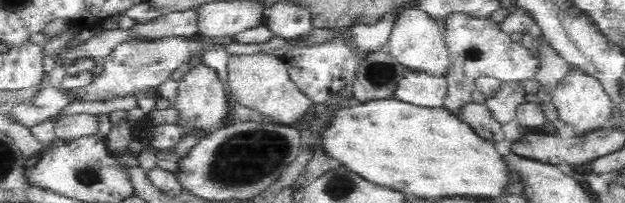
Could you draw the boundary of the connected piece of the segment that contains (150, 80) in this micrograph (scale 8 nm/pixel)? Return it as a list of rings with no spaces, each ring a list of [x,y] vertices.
[[[273,36],[267,43],[261,45],[215,45],[176,37],[151,43],[126,41],[104,58],[104,70],[99,75],[95,75],[90,84],[70,89],[60,87],[60,93],[64,95],[66,105],[72,102],[108,102],[108,100],[114,100],[118,96],[126,96],[126,94],[133,92],[141,93],[141,90],[145,88],[158,87],[160,84],[168,82],[170,74],[182,63],[188,62],[191,56],[196,53],[201,53],[203,63],[216,70],[218,76],[227,84],[230,54],[238,56],[264,53],[281,57],[290,49],[284,43],[284,39],[278,36]]]

